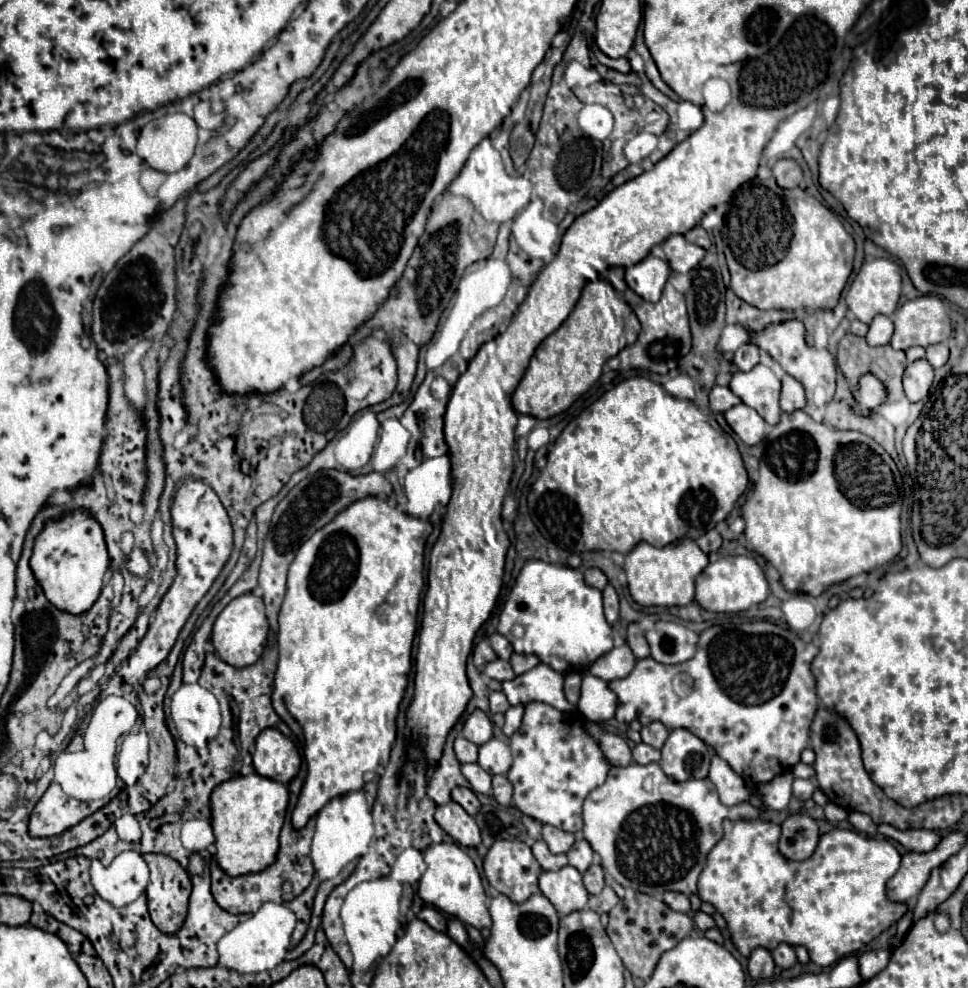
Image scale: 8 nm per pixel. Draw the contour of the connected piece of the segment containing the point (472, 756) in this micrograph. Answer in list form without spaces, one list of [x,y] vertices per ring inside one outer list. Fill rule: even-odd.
[[[457,737],[455,739],[455,755],[457,755],[457,759],[461,761],[461,763],[475,763],[477,761],[477,745],[475,743],[471,743],[471,741],[467,741],[465,737]]]

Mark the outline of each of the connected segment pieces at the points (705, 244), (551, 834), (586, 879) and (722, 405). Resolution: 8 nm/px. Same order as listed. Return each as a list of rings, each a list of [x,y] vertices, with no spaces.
[[[701,225],[693,227],[691,231],[687,231],[687,233],[685,233],[685,237],[687,237],[687,241],[691,241],[691,243],[695,243],[695,245],[703,247],[703,249],[709,249],[709,247],[711,247],[711,239],[709,239],[707,231],[705,231]]]
[[[543,825],[543,839],[549,845],[551,853],[567,853],[575,841],[573,833],[567,833],[553,825]]]
[[[591,865],[591,867],[583,873],[583,883],[585,883],[585,887],[587,887],[587,891],[589,891],[591,895],[601,893],[601,889],[605,887],[601,865]]]
[[[715,385],[709,393],[709,401],[711,401],[711,409],[715,413],[725,413],[727,409],[735,407],[741,403],[741,399],[729,389],[729,387],[721,387],[721,385]]]

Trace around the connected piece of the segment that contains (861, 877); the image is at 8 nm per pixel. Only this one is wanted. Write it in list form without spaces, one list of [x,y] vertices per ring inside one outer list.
[[[737,819],[725,821],[723,839],[709,851],[707,865],[699,877],[699,897],[711,903],[727,921],[731,941],[743,957],[755,947],[765,947],[773,951],[779,943],[791,947],[803,945],[815,965],[827,967],[841,957],[863,949],[879,933],[883,933],[891,923],[899,921],[907,911],[905,903],[891,903],[885,897],[885,883],[899,869],[899,853],[887,839],[871,839],[857,831],[833,829],[821,835],[819,845],[811,859],[791,861],[779,853],[778,841],[781,828],[763,819]]]

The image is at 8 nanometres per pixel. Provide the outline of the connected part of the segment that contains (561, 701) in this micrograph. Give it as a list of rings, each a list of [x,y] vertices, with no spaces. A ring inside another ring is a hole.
[[[539,663],[535,669],[517,675],[511,681],[503,681],[503,693],[511,705],[543,701],[547,705],[555,705],[555,709],[563,709],[563,713],[575,713],[577,707],[571,705],[563,695],[563,681],[563,673]]]

